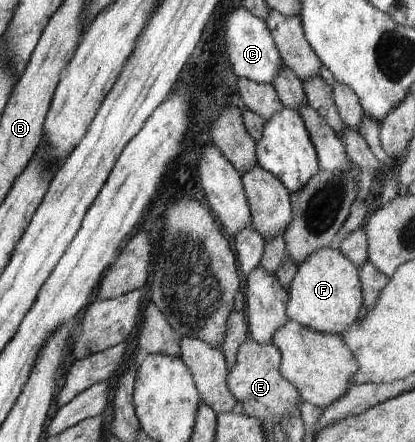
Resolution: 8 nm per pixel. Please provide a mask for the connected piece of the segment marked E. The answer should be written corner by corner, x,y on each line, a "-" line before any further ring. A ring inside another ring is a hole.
248,339
239,346
237,360
227,376
227,386
238,403
243,404
243,413
255,419
266,419
273,416
289,416
301,404
299,390
287,382
281,372
281,352
271,344
258,344

